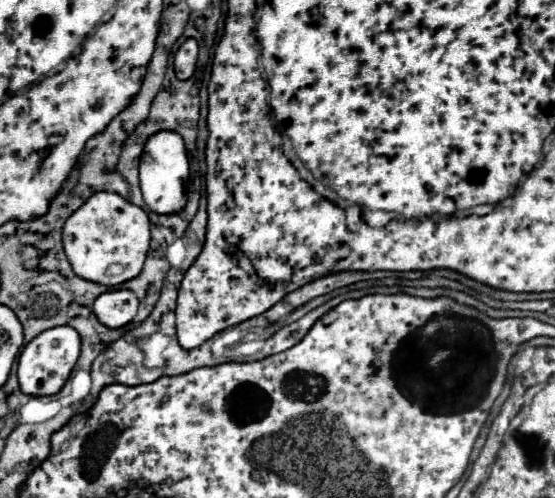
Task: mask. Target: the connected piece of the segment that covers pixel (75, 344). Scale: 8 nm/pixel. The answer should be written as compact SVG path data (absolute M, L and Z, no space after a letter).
M55 326L33 338L19 356L19 386L27 396L53 396L67 382L81 352L81 338L71 326Z

